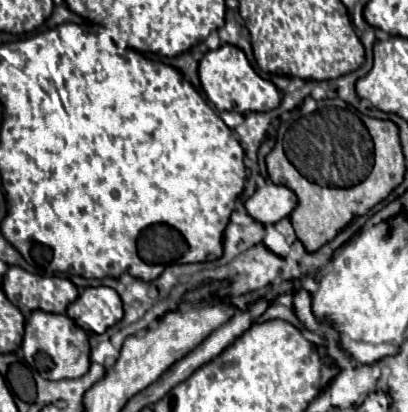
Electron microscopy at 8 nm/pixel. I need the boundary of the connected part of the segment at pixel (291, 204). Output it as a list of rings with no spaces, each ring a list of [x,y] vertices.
[[[272,182],[258,188],[246,200],[248,214],[262,224],[276,224],[278,220],[290,216],[294,208],[296,208],[296,194],[290,188],[276,186]]]

